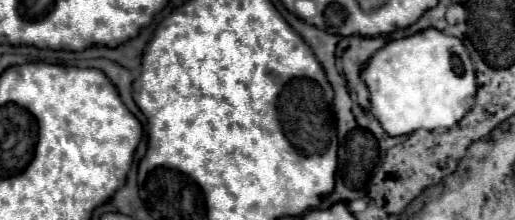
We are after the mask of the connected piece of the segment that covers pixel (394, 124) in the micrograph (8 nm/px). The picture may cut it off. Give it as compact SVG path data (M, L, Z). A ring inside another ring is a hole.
M427 28L409 38L393 40L373 54L367 68L363 70L363 80L371 92L371 114L381 122L387 134L403 136L411 134L419 128L439 130L455 126L475 104L475 68L463 46L463 42L455 36L447 36L441 30Z

